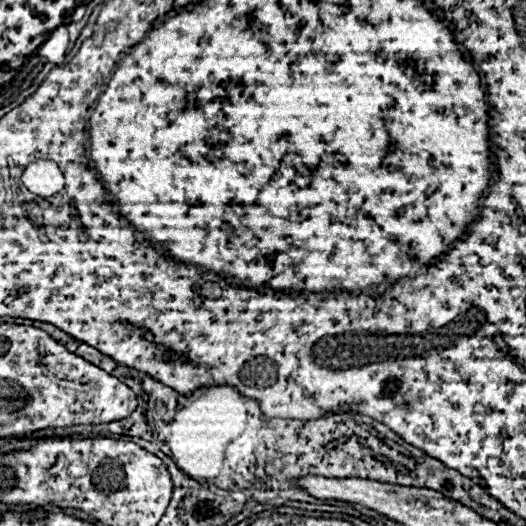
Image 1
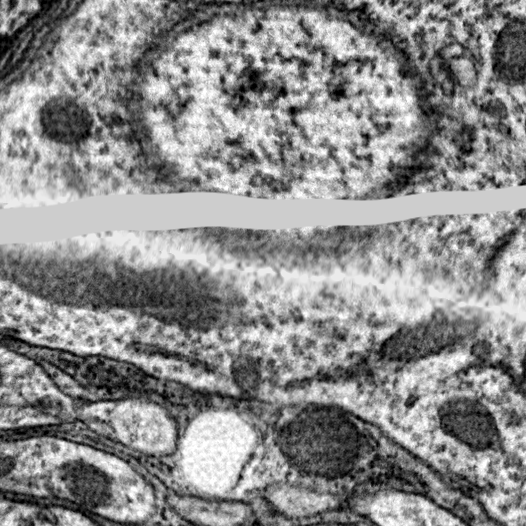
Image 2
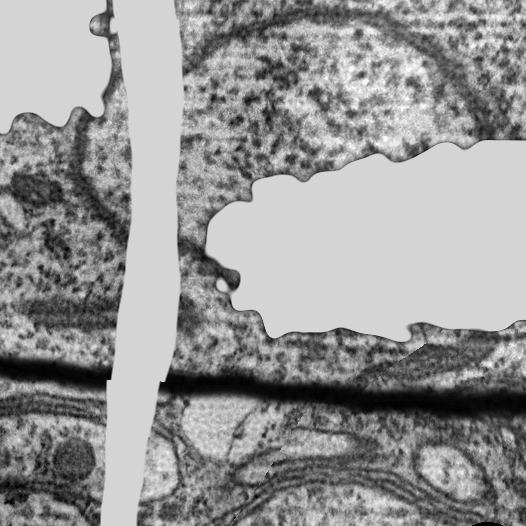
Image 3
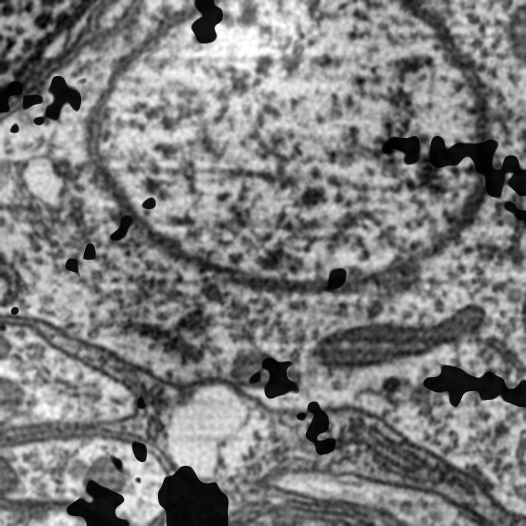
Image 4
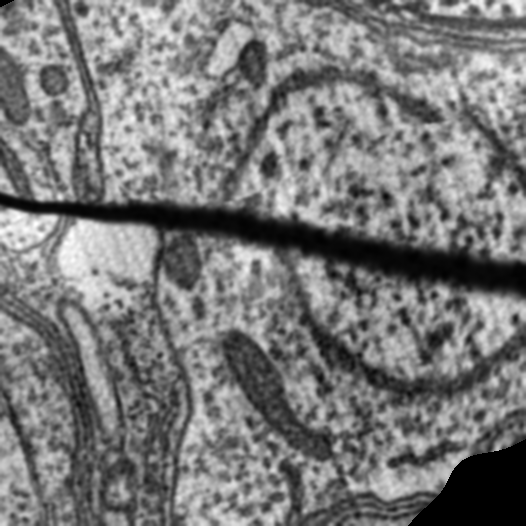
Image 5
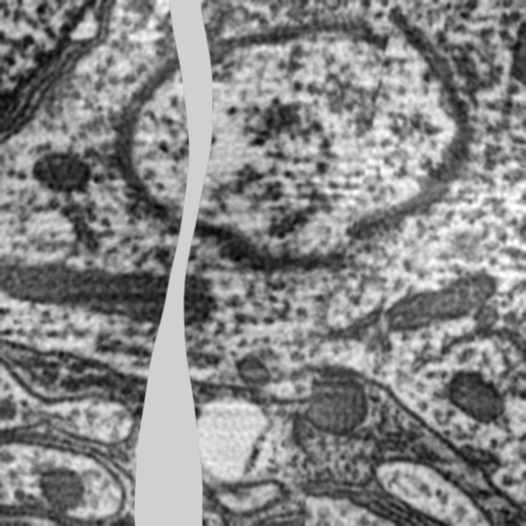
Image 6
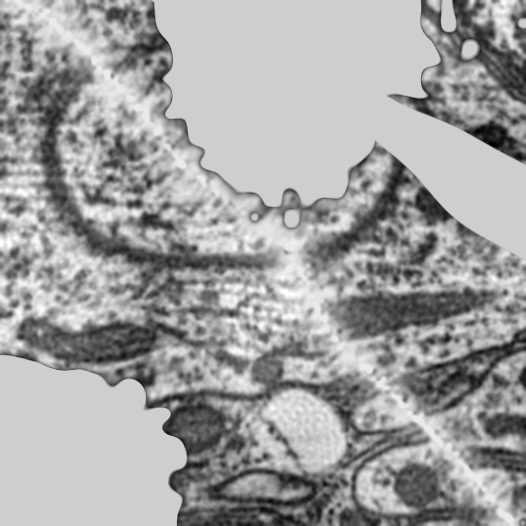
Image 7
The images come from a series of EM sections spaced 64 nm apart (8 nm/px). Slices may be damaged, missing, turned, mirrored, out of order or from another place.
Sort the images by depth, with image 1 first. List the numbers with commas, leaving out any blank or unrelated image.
1, 4, 5, 3, 7, 6, 2

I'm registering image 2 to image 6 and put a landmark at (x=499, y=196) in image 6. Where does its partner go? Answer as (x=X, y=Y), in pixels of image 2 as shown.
(x=468, y=222)

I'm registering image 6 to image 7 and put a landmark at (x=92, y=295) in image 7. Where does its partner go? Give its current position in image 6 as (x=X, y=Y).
(x=432, y=264)

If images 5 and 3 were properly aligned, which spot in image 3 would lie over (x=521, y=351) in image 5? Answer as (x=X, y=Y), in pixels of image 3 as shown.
(x=502, y=128)

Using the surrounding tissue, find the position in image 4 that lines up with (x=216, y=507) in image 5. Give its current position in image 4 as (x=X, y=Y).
(x=473, y=426)

